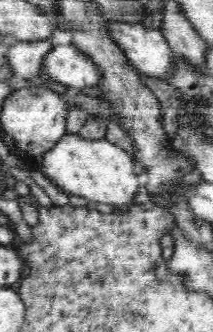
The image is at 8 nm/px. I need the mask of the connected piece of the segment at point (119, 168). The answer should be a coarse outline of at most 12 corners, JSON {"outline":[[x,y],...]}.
{"outline":[[66,133],[42,172],[69,196],[134,204],[132,154]]}

